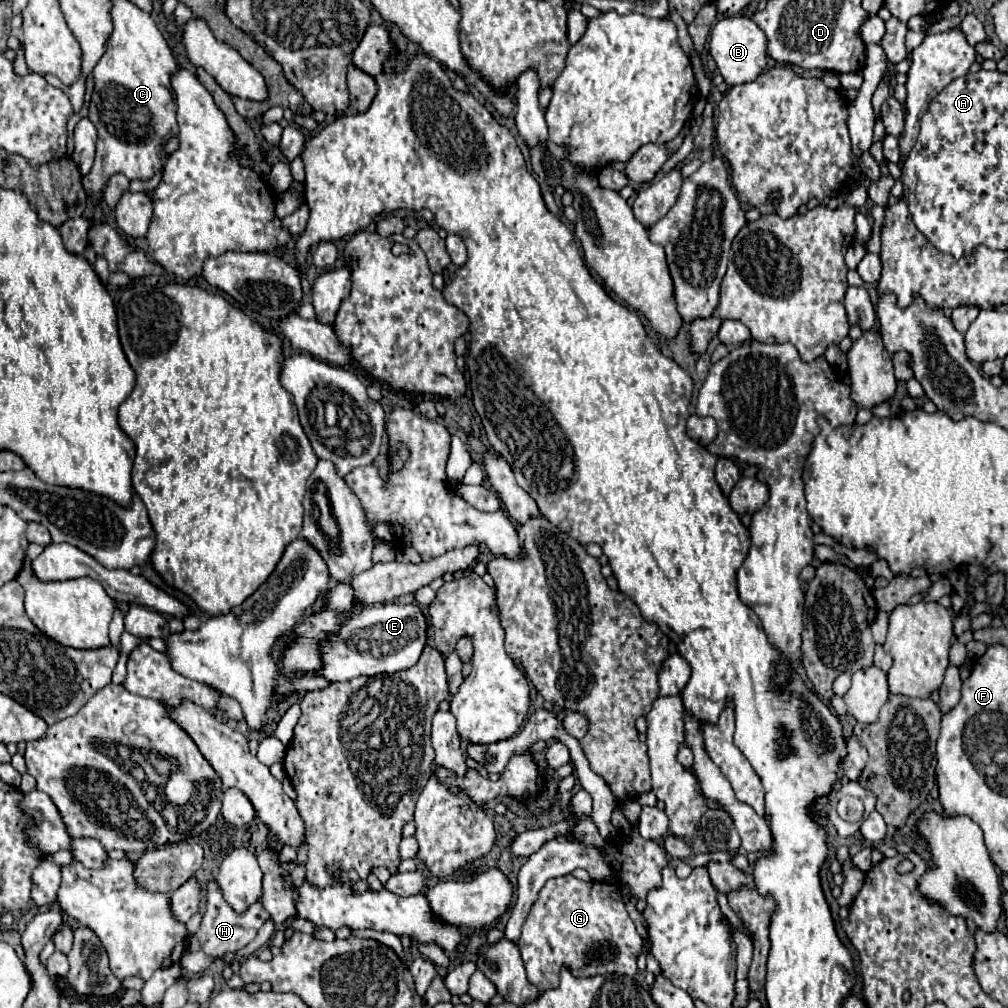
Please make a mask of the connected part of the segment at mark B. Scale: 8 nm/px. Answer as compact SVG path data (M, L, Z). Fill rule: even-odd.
M726 16L718 20L710 30L708 50L714 56L718 72L724 76L728 86L756 80L756 76L766 68L768 62L764 32L756 26L756 22L746 16Z

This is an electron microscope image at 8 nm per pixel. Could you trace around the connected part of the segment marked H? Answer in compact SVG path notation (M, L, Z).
M210 880L206 886L206 912L202 916L202 924L196 932L196 938L200 940L202 952L210 958L220 958L226 952L236 952L240 948L244 948L248 942L252 942L258 934L258 930L262 928L262 924L270 918L270 914L264 910L262 902L254 902L248 906L246 912L236 912L222 896L222 890L218 886L218 882Z

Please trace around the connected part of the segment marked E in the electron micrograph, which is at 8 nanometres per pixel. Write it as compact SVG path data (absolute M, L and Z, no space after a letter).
M372 604L342 620L338 632L320 644L322 666L314 676L322 676L330 682L346 682L358 676L392 674L412 668L426 644L426 634L426 616L418 604Z

